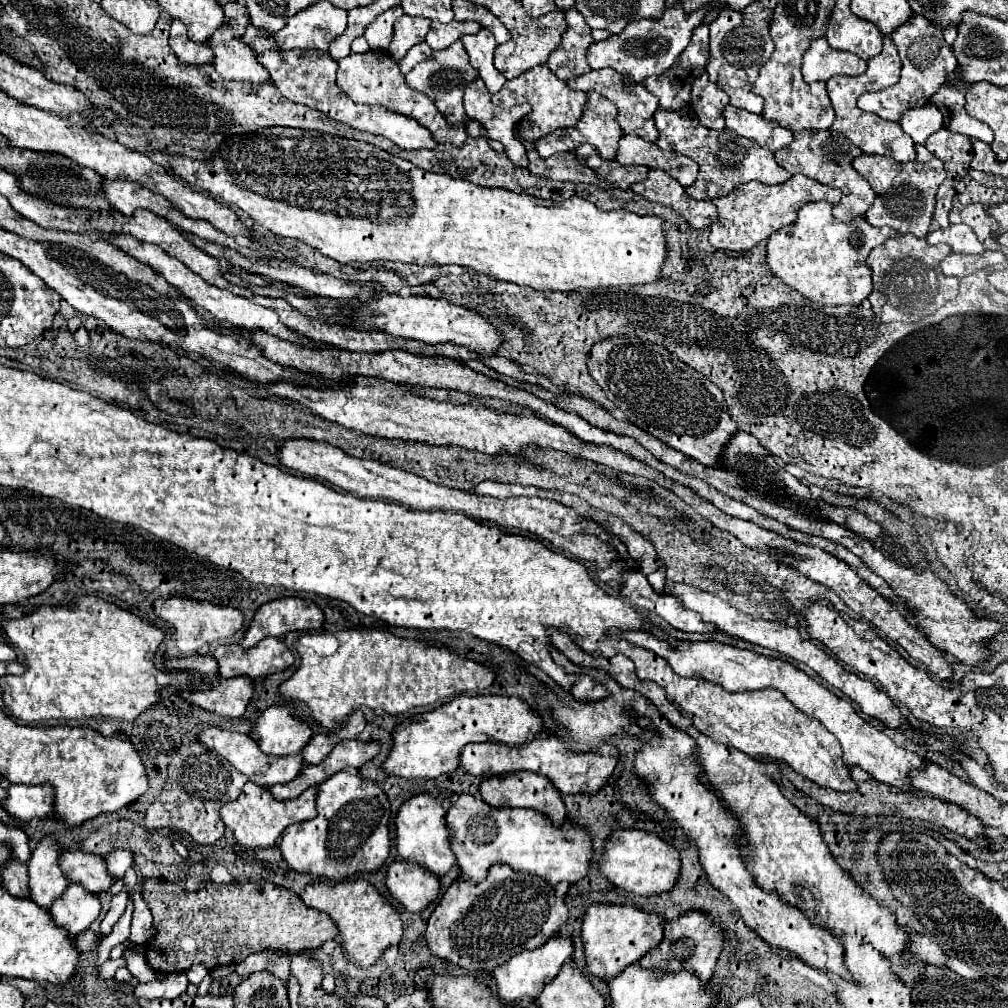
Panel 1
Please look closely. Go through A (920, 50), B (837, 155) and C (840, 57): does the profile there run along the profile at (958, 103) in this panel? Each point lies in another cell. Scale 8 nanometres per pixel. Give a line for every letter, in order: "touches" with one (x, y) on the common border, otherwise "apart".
A: touches (935, 92)
B: apart
C: apart

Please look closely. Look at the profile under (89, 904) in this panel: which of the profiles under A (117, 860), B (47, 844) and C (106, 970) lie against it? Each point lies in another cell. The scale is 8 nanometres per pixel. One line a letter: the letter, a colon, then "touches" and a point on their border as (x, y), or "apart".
A: apart
B: touches (59, 896)
C: apart

